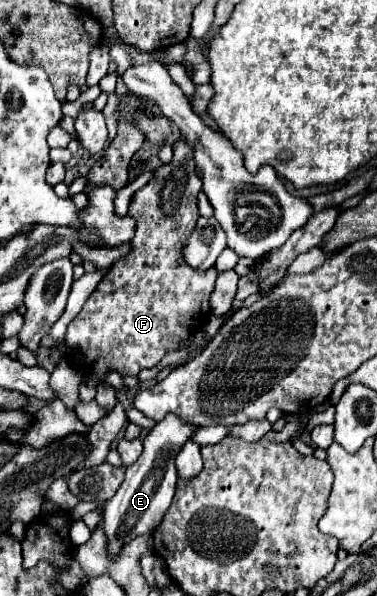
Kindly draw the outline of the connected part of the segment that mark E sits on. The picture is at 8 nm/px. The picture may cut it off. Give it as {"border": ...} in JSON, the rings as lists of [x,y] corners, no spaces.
{"border":[[[166,415],[166,419],[158,421],[156,427],[144,439],[142,455],[134,465],[126,469],[124,483],[104,507],[104,533],[108,535],[110,555],[118,555],[122,543],[128,543],[128,539],[144,533],[152,533],[162,521],[162,517],[166,515],[166,509],[170,507],[178,481],[174,457],[178,449],[190,439],[190,431],[194,431],[192,425],[182,423],[176,415]]]}

